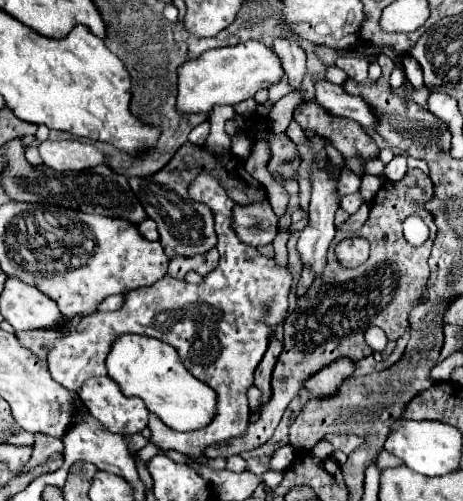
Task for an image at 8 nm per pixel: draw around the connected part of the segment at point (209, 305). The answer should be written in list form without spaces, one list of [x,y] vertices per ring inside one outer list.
[[[202,171],[188,187],[188,195],[192,201],[208,205],[208,209],[214,213],[214,228],[218,238],[216,247],[220,254],[218,267],[208,273],[200,285],[186,283],[184,279],[176,281],[166,275],[152,287],[126,293],[126,301],[120,311],[98,311],[84,317],[70,335],[58,339],[48,349],[46,361],[56,383],[70,391],[78,391],[90,377],[106,375],[106,357],[112,341],[120,335],[136,333],[172,345],[186,369],[218,393],[218,413],[208,427],[190,433],[178,433],[166,427],[158,417],[150,415],[150,441],[162,451],[174,449],[186,455],[204,457],[204,449],[208,445],[238,437],[250,425],[246,391],[252,385],[254,371],[268,349],[270,337],[288,315],[292,275],[288,267],[278,265],[274,259],[258,253],[256,247],[250,247],[238,239],[232,229],[234,201],[214,175]]]

